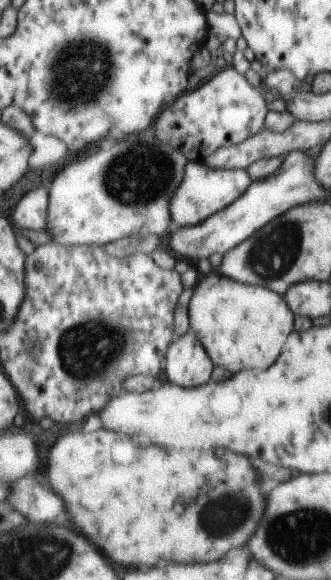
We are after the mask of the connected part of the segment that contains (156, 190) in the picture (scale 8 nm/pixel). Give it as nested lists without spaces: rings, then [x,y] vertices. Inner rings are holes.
[[[155,126],[139,135],[129,135],[127,139],[114,140],[107,145],[88,151],[75,162],[65,165],[52,181],[48,191],[47,231],[57,245],[103,246],[131,236],[168,236],[173,229],[171,221],[171,199],[183,183],[185,167],[189,163],[187,155],[175,147],[161,141],[155,133]]]

